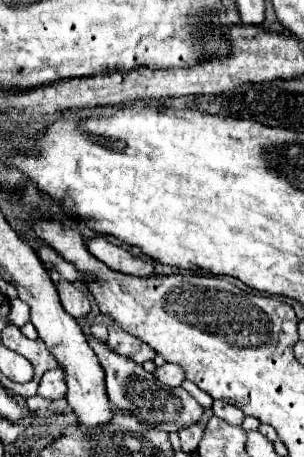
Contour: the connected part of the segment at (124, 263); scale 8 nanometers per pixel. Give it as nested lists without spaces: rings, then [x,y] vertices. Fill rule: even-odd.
[[[96,236],[88,242],[88,250],[102,260],[104,264],[108,264],[112,270],[118,270],[122,274],[130,274],[130,276],[150,276],[154,272],[154,266],[142,258],[132,256],[130,252],[126,252],[124,248],[104,240],[102,236]]]

